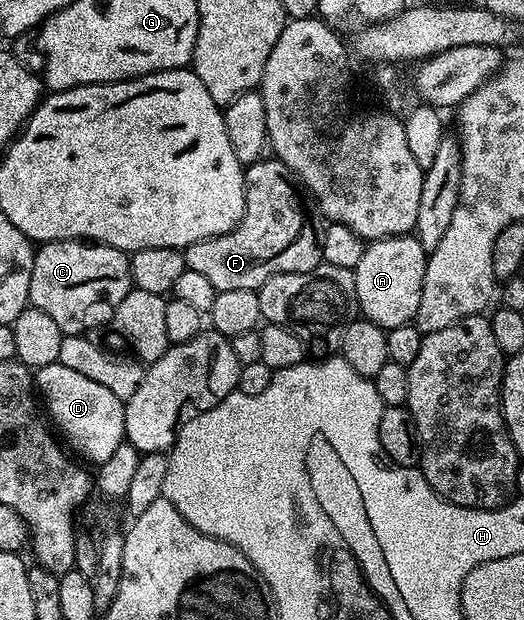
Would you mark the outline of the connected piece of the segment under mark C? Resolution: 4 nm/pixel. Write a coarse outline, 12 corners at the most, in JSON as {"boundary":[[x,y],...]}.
{"boundary":[[36,250],[29,303],[64,335],[110,324],[132,290],[126,251]]}

